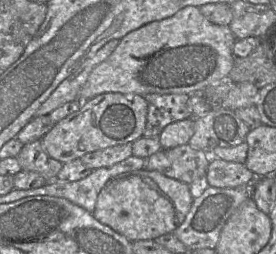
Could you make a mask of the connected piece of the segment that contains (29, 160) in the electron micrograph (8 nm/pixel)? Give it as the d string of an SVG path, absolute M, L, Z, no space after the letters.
M41 140L23 145L16 157L22 170L36 172L43 176L48 183L56 181L63 163L51 158L43 149Z

